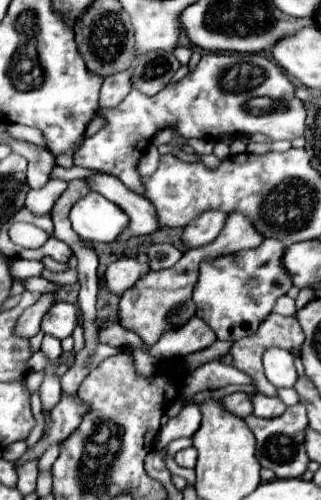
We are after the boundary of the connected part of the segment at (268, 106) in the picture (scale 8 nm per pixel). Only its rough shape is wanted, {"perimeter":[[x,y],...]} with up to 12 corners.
{"perimeter":[[207,53],[153,97],[101,109],[75,165],[143,195],[135,147],[305,135],[295,85],[263,55]]}

